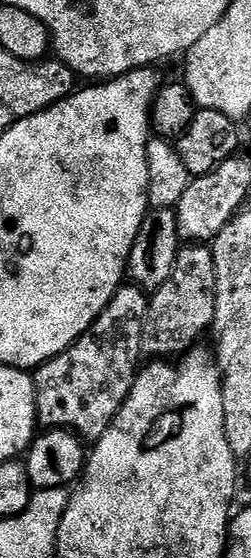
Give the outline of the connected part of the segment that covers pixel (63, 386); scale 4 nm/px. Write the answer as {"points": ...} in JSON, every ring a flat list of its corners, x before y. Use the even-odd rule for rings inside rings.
{"points":[[135,285,121,286,116,296,108,303,99,317,90,325,90,329,78,341,74,341,58,357,46,361,35,368,36,384,36,421,41,428,70,431,84,441,101,439,110,429,114,417,122,409,136,376,141,370,142,362,142,329,148,316,150,295,142,287]]}

